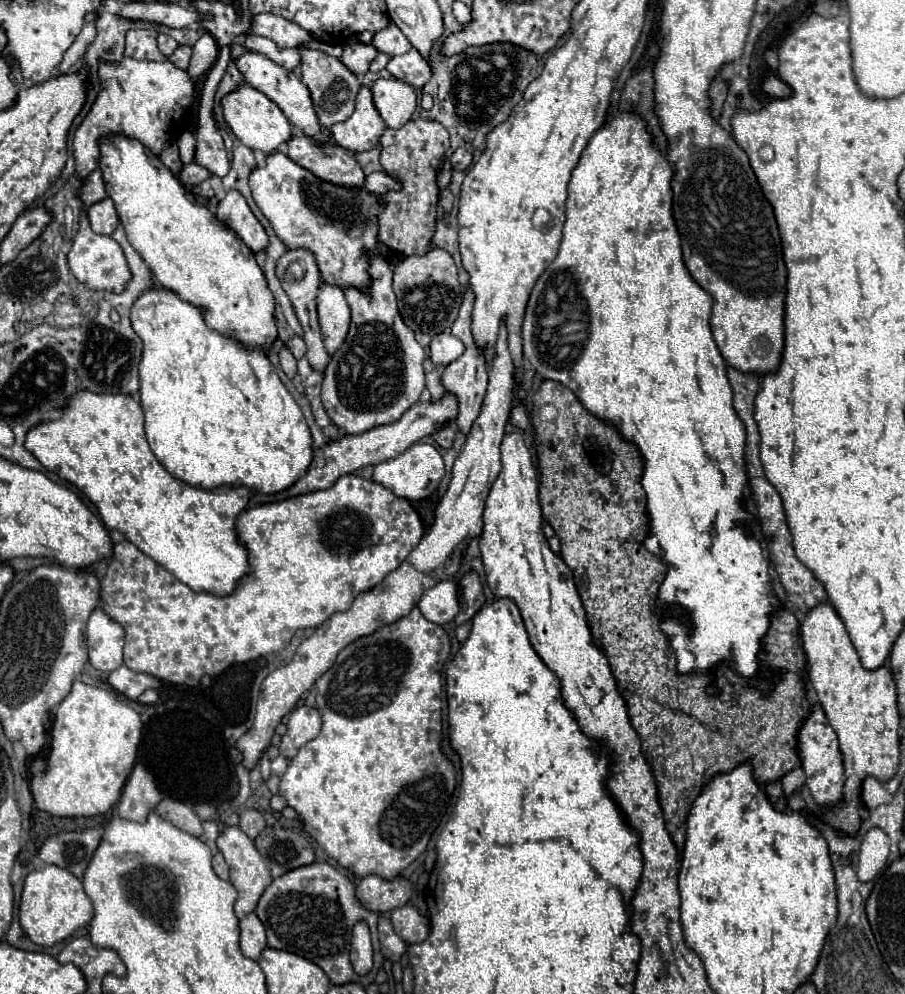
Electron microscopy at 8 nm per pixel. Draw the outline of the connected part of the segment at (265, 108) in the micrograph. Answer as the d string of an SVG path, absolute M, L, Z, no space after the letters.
M239 84L233 92L229 92L221 100L221 108L231 132L237 136L237 140L241 140L251 150L261 150L269 154L279 150L281 144L285 144L293 136L291 124L285 118L285 114L279 110L279 106L271 102L263 92L251 88L249 84Z

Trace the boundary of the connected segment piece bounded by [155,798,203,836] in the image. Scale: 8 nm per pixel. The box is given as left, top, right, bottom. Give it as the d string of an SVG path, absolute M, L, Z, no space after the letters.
M165 798L159 802L159 806L155 808L155 812L169 820L173 826L177 826L183 832L189 832L191 836L201 836L203 834L203 826L201 820L197 818L197 814L193 812L193 808L181 800L175 798Z

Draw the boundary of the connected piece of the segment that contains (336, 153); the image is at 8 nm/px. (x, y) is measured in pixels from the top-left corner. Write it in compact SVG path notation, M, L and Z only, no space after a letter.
M303 134L287 142L287 156L325 182L345 188L363 188L365 174L359 162L341 146L331 142L319 144Z

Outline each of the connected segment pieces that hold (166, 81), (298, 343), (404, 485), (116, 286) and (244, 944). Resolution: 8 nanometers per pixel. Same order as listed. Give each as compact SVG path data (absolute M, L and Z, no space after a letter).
M123 56L117 64L99 60L97 74L101 90L73 136L73 156L81 178L87 178L91 170L99 166L97 140L107 134L123 134L141 140L141 144L159 156L163 146L179 136L181 120L195 100L195 86L189 74L175 68L171 62L147 62Z
M293 336L293 338L291 338L291 340L289 340L285 346L291 350L291 354L293 354L297 360L305 356L305 342L303 342L303 338Z
M419 442L419 444L413 444L409 450L405 450L403 454L399 454L397 458L377 464L375 472L373 472L373 482L389 488L399 498L415 502L415 500L429 498L437 490L443 474L445 474L445 466L443 466L443 460L441 460L437 448L431 444Z
M85 208L81 212L81 228L73 240L73 246L67 254L69 260L69 268L73 272L73 276L85 284L91 290L111 290L111 292L121 292L125 282L129 282L131 274L125 262L125 256L121 252L121 246L111 238L111 236L97 236L91 228L89 222L85 218Z
M251 912L239 920L239 930L241 930L239 946L241 946L243 956L257 960L259 954L263 952L263 948L267 946L265 944L265 928L263 928L261 920Z

